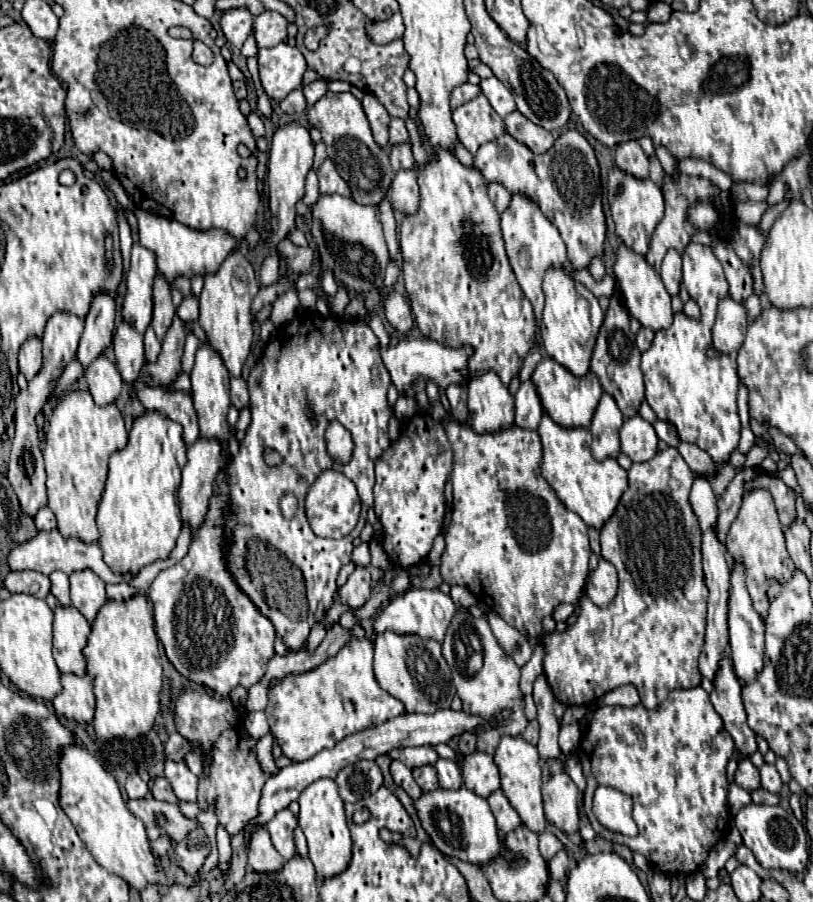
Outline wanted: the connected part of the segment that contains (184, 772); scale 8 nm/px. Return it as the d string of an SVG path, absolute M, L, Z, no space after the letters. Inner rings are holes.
M167 761L165 763L165 779L173 787L179 801L195 801L197 797L197 775L193 775L185 761Z

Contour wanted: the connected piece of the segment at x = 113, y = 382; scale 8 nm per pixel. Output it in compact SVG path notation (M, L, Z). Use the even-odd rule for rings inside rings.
M105 355L97 357L85 369L85 379L87 379L89 391L97 405L107 405L119 397L123 379L121 379L117 367Z

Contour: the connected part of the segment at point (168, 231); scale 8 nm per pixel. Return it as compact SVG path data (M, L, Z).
M135 209L135 217L139 223L139 243L147 249L153 249L153 253L157 255L157 269L167 277L167 281L173 281L177 275L193 277L195 273L203 275L217 271L221 261L227 257L227 253L237 245L237 241L221 229L195 231L189 229L187 225L181 225L179 221L143 209Z

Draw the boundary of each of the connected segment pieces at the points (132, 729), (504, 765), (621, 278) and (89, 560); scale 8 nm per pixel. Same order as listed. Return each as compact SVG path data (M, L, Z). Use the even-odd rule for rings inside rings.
M141 593L123 603L107 601L93 621L83 655L87 661L87 675L93 679L93 693L97 697L93 717L95 739L137 739L139 735L151 731L159 715L163 669L147 597Z
M503 735L499 741L499 747L495 751L495 763L501 773L501 789L519 813L521 821L533 831L543 833L547 819L543 813L543 801L541 801L541 765L539 765L539 753L537 747L525 741L521 735Z
M621 245L617 249L613 273L615 273L617 287L619 287L621 295L623 295L625 307L629 309L629 315L635 317L643 327L649 327L653 331L659 331L659 329L667 329L673 323L671 297L665 291L665 285L663 285L659 273L653 267L647 265L647 261L645 261L643 255L637 255L633 249Z
M57 529L51 531L41 531L33 541L27 541L25 545L17 545L15 549L9 551L7 555L7 567L11 571L25 571L25 569L33 569L39 573L53 573L57 569L65 571L67 575L73 571L83 571L83 569L93 569L105 583L117 583L125 577L117 577L101 559L101 547L97 543L83 543L79 539L65 539Z

